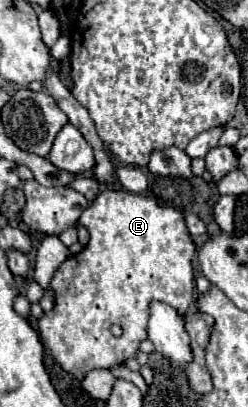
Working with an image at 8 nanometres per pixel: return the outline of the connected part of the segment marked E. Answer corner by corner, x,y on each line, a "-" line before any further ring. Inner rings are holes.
109,189
99,193
95,201
81,213
79,223
87,227
91,235
89,245
81,253
67,257
63,265
57,269
51,281
51,289
55,293
55,307
39,319
39,335
41,341
51,349
51,355
59,365
67,373
73,373
77,379
83,379
83,373
87,369
111,369
113,365
119,365
125,359
137,355
139,341
147,337
145,327
149,319
149,301
157,299
169,303
179,311
179,315
183,315
189,309
191,301
195,299
195,245
189,237
185,217
181,211
167,205
159,205
151,197
141,197
129,191
-
115,323
123,329
121,337
111,335
111,327

